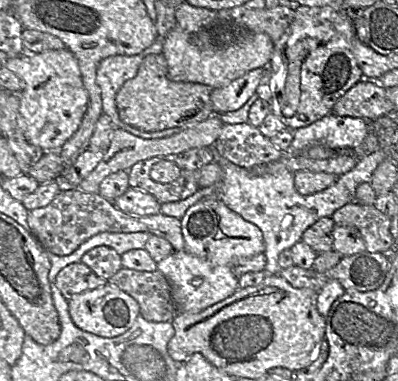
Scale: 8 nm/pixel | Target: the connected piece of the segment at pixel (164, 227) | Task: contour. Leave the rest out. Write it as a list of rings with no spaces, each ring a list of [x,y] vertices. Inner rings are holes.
[[[62,189],[47,206],[30,210],[27,222],[38,243],[47,252],[57,256],[67,256],[92,236],[105,232],[148,232],[167,240],[175,251],[184,249],[180,219],[161,213],[150,216],[126,214],[99,194],[86,193],[79,189]]]

